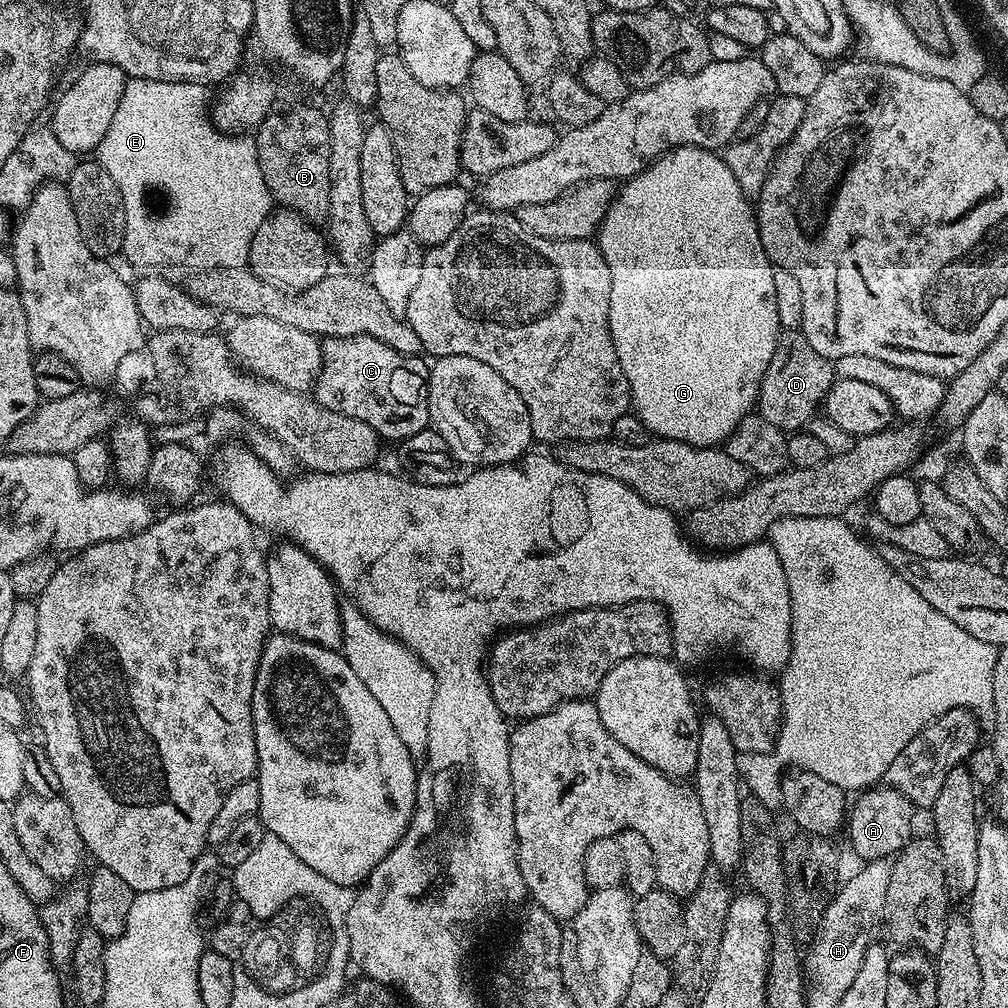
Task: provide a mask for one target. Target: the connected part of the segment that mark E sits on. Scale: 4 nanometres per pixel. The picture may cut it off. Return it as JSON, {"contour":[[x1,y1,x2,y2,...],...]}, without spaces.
{"contour":[[129,79,124,86,122,102,118,102,118,111,110,122,110,130,102,138,98,149,101,166,114,178,114,186,122,194,124,203,124,246,122,256,140,270,168,270,164,268,192,268,191,270,220,270,242,268,248,263,250,242,254,242,254,234,258,234,258,226,267,220,274,208,272,196,268,193,266,182,262,178,262,170,258,166,256,141,248,134,229,134,219,132,210,116,209,89,202,84,194,84,183,80,134,80]]}

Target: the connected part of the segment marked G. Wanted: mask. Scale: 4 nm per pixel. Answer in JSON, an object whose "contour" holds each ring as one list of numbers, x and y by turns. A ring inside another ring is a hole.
{"contour":[[674,148,643,168,638,175,623,181,616,199,608,207,606,218,600,223,598,247,612,275,610,334,614,338,618,362,622,362,622,370,632,391,631,407,635,414,653,437,686,442,695,448,723,445,738,422,753,411,766,366,770,366,770,358,774,358,774,346,782,331,778,306,774,303,774,265,762,246,753,201,742,194,742,186,738,186,738,178,730,174,730,166,726,166,723,155,706,148]]}

